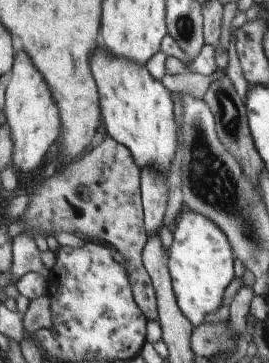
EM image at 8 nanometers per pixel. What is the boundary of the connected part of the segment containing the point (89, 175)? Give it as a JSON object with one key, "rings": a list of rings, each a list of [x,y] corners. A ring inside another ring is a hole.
{"rings":[[[105,137],[100,144],[76,158],[62,172],[52,174],[32,186],[28,193],[30,202],[21,214],[20,222],[28,238],[45,236],[50,232],[69,232],[92,236],[86,240],[98,240],[112,246],[124,258],[126,278],[130,282],[132,298],[147,321],[157,320],[157,304],[150,277],[140,261],[140,251],[147,240],[143,224],[143,210],[139,191],[139,168],[129,150]],[[86,186],[90,198],[82,200],[76,188]]]}

